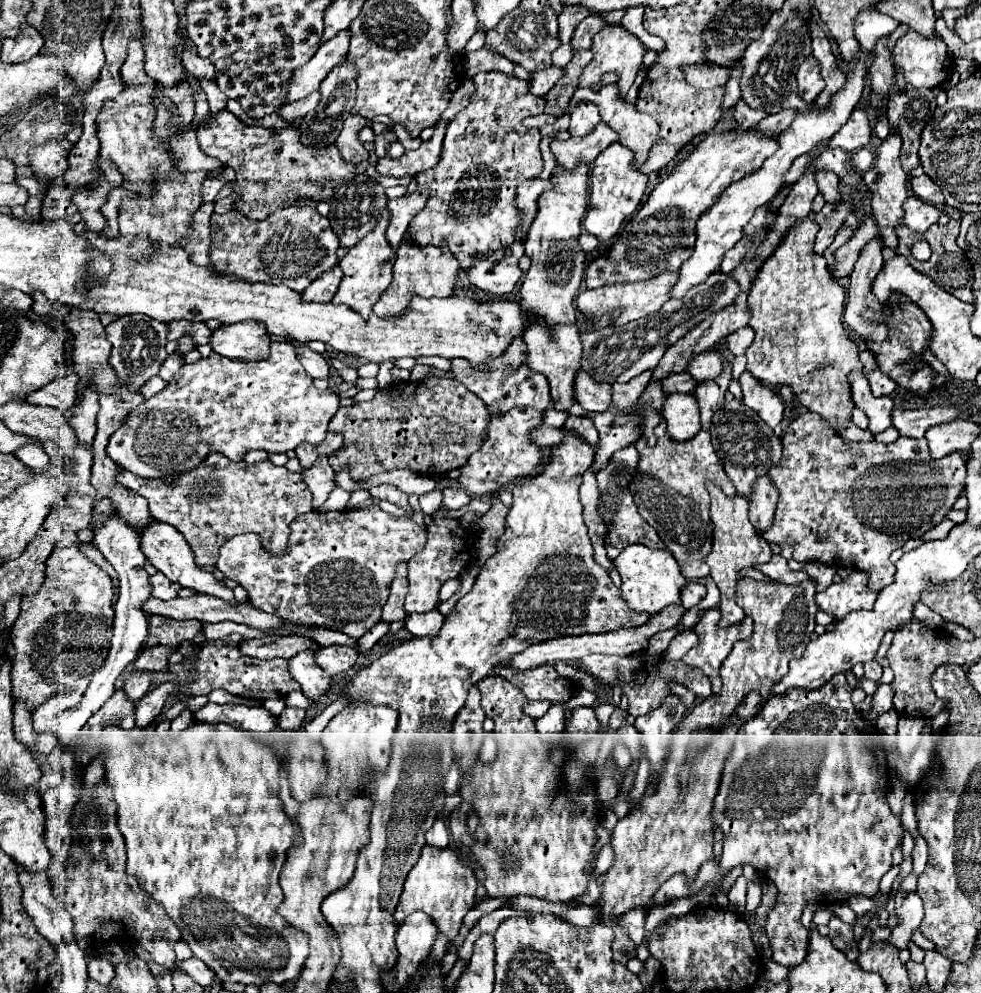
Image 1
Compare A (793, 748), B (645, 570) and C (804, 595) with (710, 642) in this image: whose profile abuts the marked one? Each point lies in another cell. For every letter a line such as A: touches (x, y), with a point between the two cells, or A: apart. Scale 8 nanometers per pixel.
A: apart
B: apart
C: touches (730, 653)

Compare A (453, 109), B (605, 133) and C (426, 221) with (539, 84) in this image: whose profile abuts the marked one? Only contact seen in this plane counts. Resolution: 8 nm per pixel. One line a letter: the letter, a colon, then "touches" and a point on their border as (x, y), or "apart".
A: apart
B: apart
C: touches (532, 93)

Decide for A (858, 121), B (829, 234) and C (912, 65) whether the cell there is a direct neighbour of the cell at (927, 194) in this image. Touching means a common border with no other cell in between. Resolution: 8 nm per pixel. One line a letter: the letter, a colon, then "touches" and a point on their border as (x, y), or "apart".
A: apart
B: apart
C: apart

